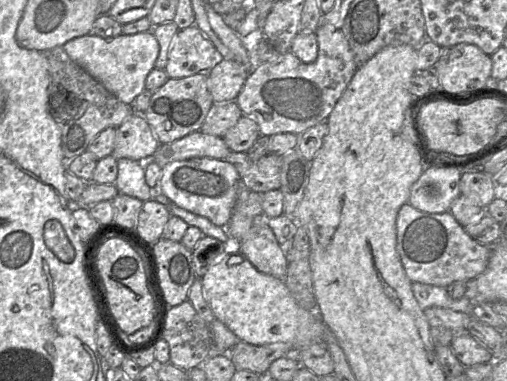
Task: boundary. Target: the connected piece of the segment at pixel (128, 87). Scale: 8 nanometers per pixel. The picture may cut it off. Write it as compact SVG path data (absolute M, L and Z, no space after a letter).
M150 30L132 35L121 34L115 38L102 38L87 34L69 40L63 45L63 49L76 64L101 83L111 94L126 104L132 104L134 99L145 89L146 78L155 67L160 46L153 30Z

